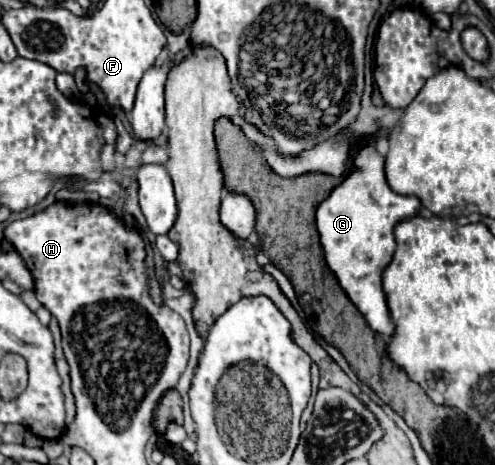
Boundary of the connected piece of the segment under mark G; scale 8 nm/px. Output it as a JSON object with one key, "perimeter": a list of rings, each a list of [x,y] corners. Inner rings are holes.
{"perimeter":[[[362,145],[356,149],[352,171],[316,209],[318,233],[328,267],[334,271],[340,287],[364,315],[372,331],[384,335],[386,339],[394,337],[396,325],[390,317],[382,289],[382,271],[390,265],[396,251],[394,225],[416,215],[418,209],[420,199],[398,195],[390,189],[384,177],[384,157],[374,145]]]}

